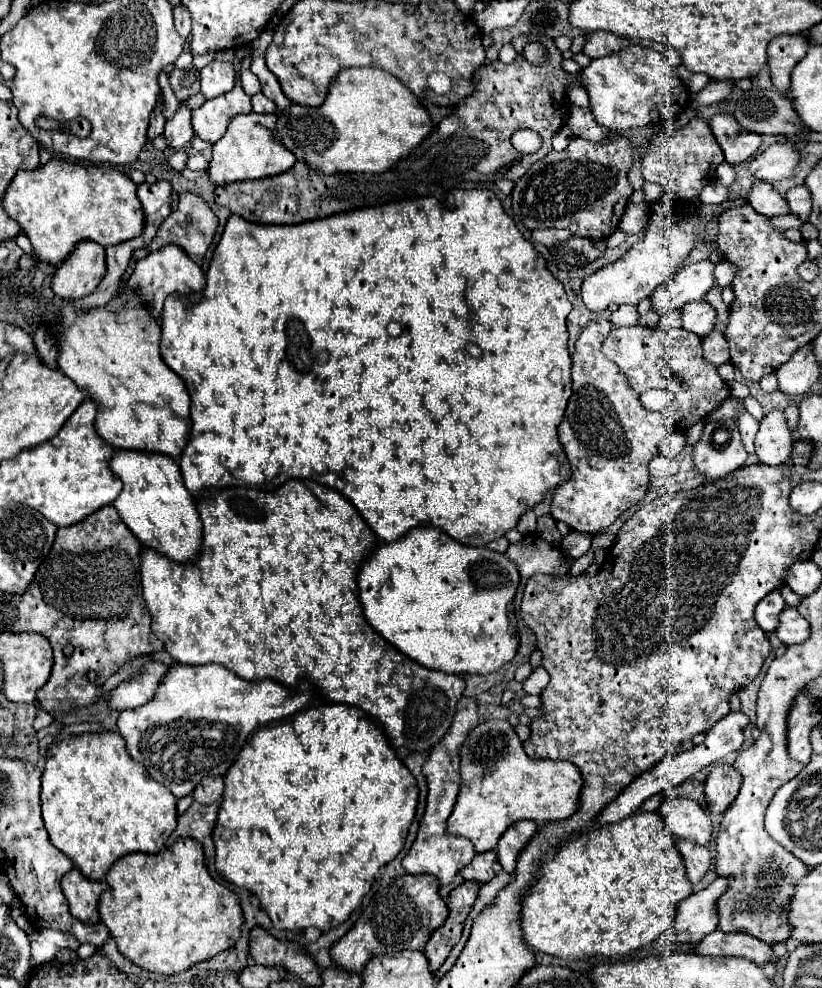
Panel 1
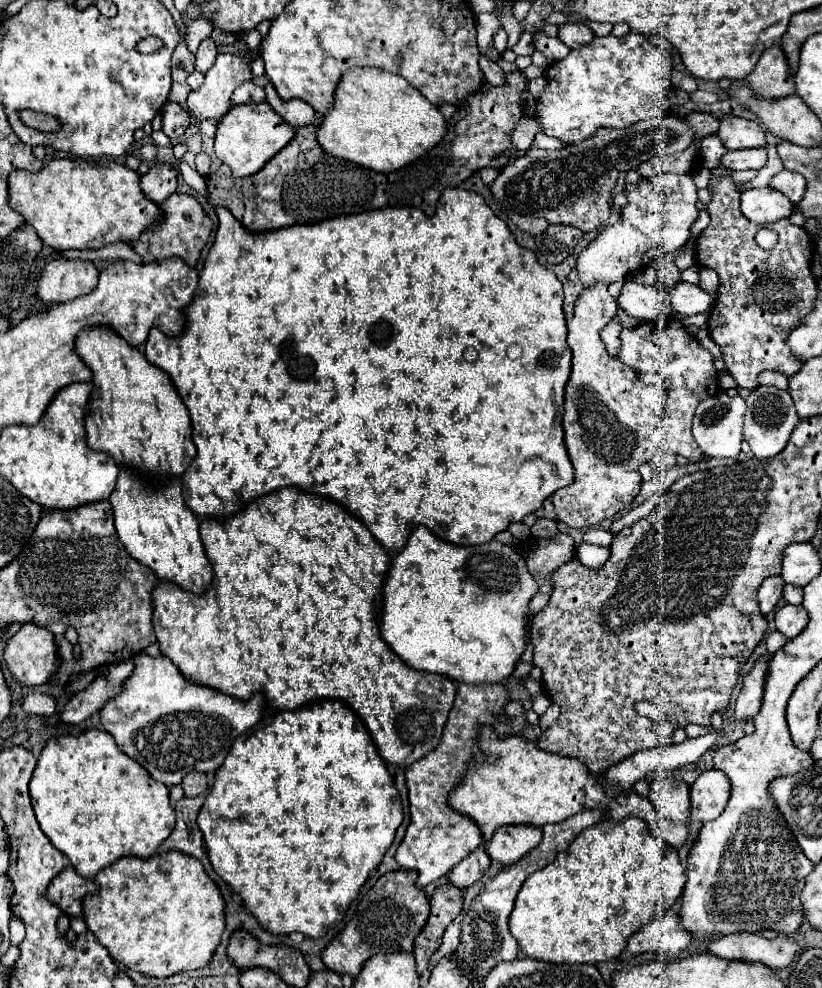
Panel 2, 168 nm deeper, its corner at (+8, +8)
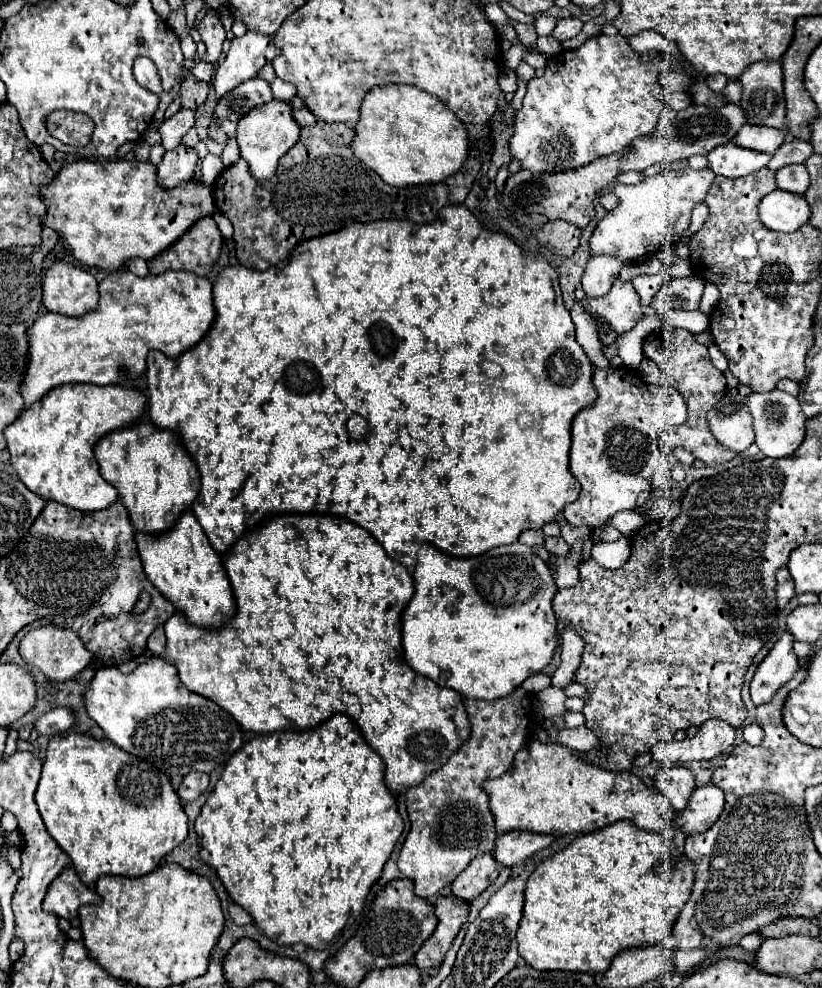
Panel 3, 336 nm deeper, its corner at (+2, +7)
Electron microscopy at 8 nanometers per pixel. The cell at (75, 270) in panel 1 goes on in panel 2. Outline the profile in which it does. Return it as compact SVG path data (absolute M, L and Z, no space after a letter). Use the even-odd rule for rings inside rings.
M52 260L40 276L38 296L42 302L68 302L88 294L98 284L98 268L90 260Z

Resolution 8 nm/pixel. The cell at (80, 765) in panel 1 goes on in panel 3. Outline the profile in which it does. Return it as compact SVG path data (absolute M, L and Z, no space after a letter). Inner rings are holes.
M72 731L54 735L48 743L42 777L36 789L36 805L48 833L72 859L78 877L88 887L94 887L100 875L134 879L152 873L160 861L188 835L188 815L184 813L170 779L160 769L122 751L108 739L98 741Z

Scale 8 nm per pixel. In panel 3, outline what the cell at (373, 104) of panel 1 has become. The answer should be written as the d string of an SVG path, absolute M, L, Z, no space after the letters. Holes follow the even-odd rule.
M410 85L376 87L360 107L352 151L386 183L396 187L442 183L458 173L468 159L468 131L462 121L434 95Z

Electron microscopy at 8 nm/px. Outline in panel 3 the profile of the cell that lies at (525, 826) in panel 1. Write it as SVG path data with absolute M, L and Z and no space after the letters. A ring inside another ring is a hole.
M510 831L498 837L494 859L504 867L522 865L534 853L550 847L554 843L554 835L542 835L532 831Z

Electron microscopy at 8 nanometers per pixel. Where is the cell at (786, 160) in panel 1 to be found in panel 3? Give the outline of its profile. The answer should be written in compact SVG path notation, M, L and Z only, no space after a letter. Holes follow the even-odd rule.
M734 143L716 147L714 151L710 151L706 155L708 169L712 169L716 175L722 175L722 177L728 177L728 179L744 177L744 175L750 175L754 171L760 171L762 167L768 165L770 157L772 155L742 149Z

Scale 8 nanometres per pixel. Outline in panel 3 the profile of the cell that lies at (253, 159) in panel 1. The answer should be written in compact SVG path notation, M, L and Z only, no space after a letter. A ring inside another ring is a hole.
M272 99L270 103L254 107L248 115L238 121L238 145L240 155L250 163L250 173L254 179L270 179L278 167L278 159L298 141L300 137L300 125L292 117L290 103Z

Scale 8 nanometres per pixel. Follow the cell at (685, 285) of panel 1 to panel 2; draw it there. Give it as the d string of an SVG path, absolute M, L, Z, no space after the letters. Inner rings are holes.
M626 282L618 296L620 308L624 308L626 314L630 314L630 316L642 318L642 322L657 320L659 302L659 292L656 286L644 286L638 282ZM654 314L657 316L654 317Z

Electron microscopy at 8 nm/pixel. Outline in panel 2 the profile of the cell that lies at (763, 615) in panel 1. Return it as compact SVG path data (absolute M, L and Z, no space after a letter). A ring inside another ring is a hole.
M772 576L766 578L758 590L758 604L760 604L760 614L768 616L780 602L782 598L782 588L784 588L784 580L780 576Z

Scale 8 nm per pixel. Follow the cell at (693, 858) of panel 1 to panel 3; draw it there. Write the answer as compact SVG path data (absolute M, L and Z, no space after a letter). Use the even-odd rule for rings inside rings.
M528 741L518 751L512 769L498 779L490 779L484 787L490 795L490 809L500 835L516 829L552 835L592 833L620 819L628 819L646 831L664 831L676 817L670 803L630 771L616 775L598 765L590 765L578 751L558 743L542 745Z

